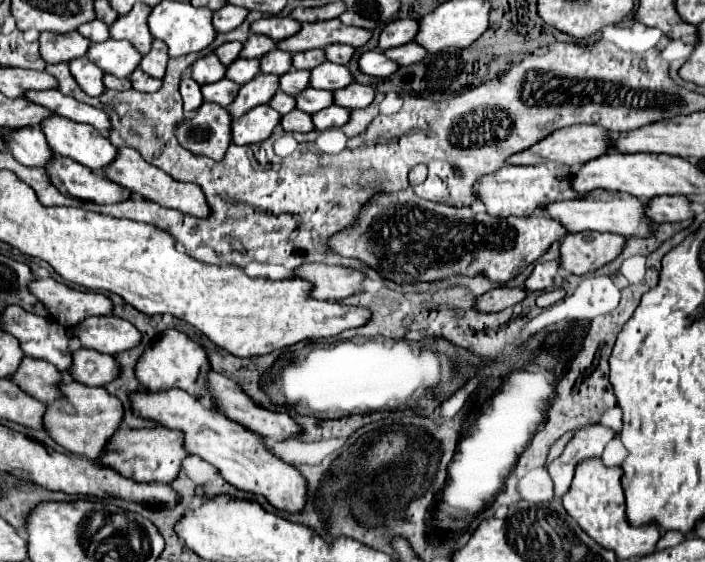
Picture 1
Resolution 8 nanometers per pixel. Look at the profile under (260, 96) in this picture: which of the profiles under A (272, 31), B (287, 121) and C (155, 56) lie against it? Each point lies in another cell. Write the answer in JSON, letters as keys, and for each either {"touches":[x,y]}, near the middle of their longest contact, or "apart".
{"A":"apart","B":"apart","C":"apart"}

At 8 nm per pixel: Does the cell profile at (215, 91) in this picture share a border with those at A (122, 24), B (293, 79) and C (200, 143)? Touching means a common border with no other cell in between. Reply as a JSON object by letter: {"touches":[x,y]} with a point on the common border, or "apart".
{"A":"apart","B":"apart","C":{"touches":[215,103]}}

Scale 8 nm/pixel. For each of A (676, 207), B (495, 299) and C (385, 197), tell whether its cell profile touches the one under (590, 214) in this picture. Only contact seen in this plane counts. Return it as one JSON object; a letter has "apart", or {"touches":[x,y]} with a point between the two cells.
{"A":{"touches":[645,213]},"B":"apart","C":{"touches":[555,220]}}

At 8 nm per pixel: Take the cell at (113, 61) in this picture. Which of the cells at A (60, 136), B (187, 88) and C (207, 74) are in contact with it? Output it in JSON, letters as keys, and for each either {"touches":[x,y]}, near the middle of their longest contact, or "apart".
{"A":"apart","B":"apart","C":"apart"}

